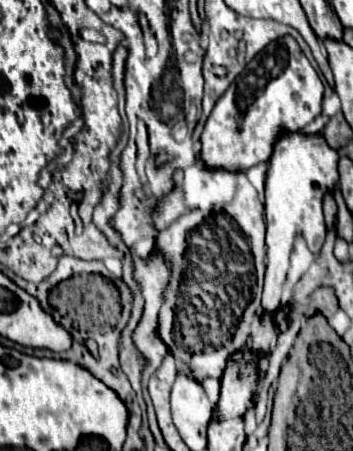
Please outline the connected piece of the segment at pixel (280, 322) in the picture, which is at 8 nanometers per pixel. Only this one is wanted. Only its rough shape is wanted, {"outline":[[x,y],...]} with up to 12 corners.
{"outline":[[279,306],[271,312],[277,334],[289,328],[291,306]]}

